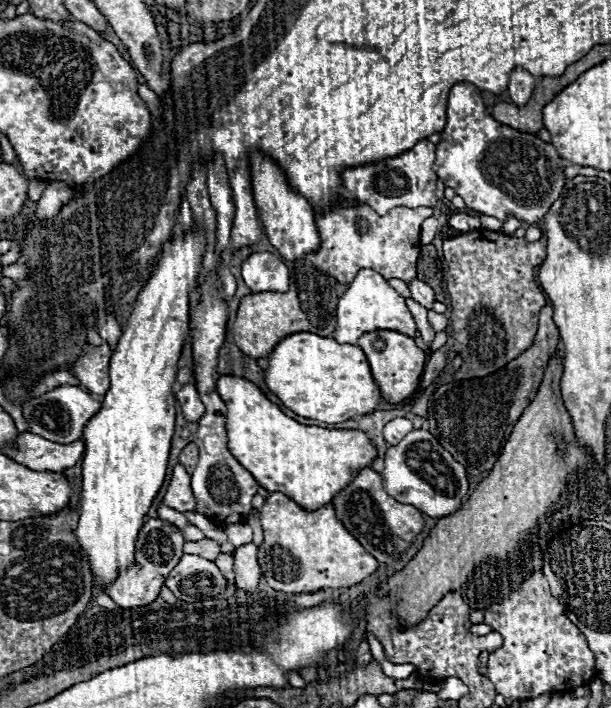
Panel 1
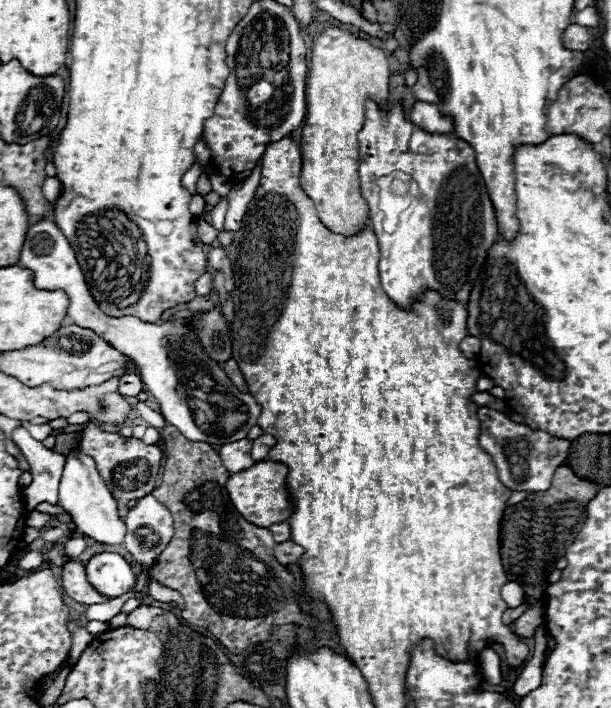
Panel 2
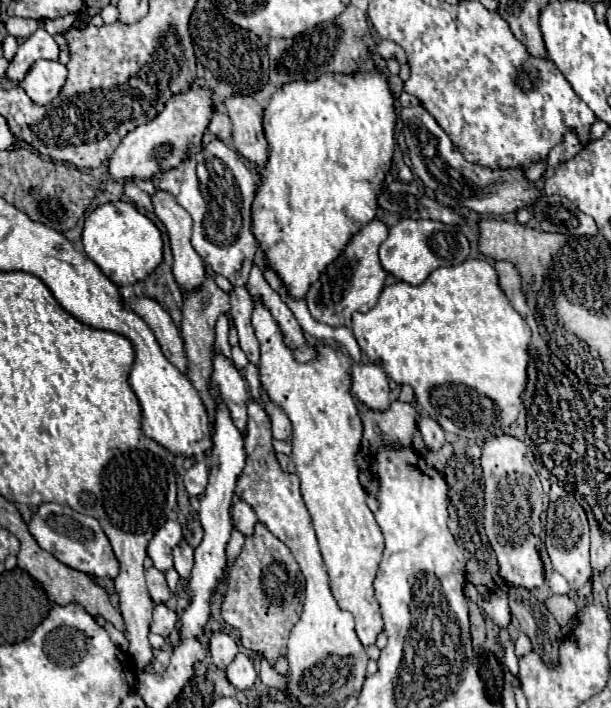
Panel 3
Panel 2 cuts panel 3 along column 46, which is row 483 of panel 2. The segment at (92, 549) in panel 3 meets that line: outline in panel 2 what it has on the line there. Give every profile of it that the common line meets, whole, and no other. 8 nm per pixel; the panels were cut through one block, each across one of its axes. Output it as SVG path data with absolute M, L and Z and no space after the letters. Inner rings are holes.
M478 408L480 420L480 446L492 456L500 482L518 492L544 492L552 484L552 476L558 466L566 464L566 456L570 452L570 440L550 436L542 430L532 430L526 424L512 422L508 416L492 410Z

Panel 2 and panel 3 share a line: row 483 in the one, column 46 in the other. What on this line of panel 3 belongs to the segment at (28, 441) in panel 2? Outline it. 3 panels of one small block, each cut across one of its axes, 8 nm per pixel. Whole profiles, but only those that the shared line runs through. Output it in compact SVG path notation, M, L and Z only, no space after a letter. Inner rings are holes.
M38 28L24 44L20 44L14 60L10 62L8 66L8 80L12 82L22 82L24 80L24 74L28 72L28 68L32 66L32 62L40 60L40 58L46 58L46 60L58 60L58 44L54 42L54 38Z

